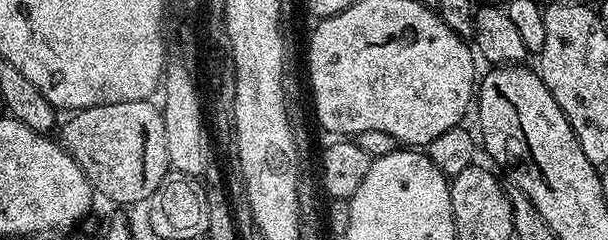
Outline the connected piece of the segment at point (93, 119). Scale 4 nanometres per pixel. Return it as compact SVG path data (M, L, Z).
M154 101L107 102L103 106L90 106L76 110L63 126L61 145L85 172L92 191L111 202L146 203L151 193L161 185L169 173L169 148L165 148L165 120L162 109Z

